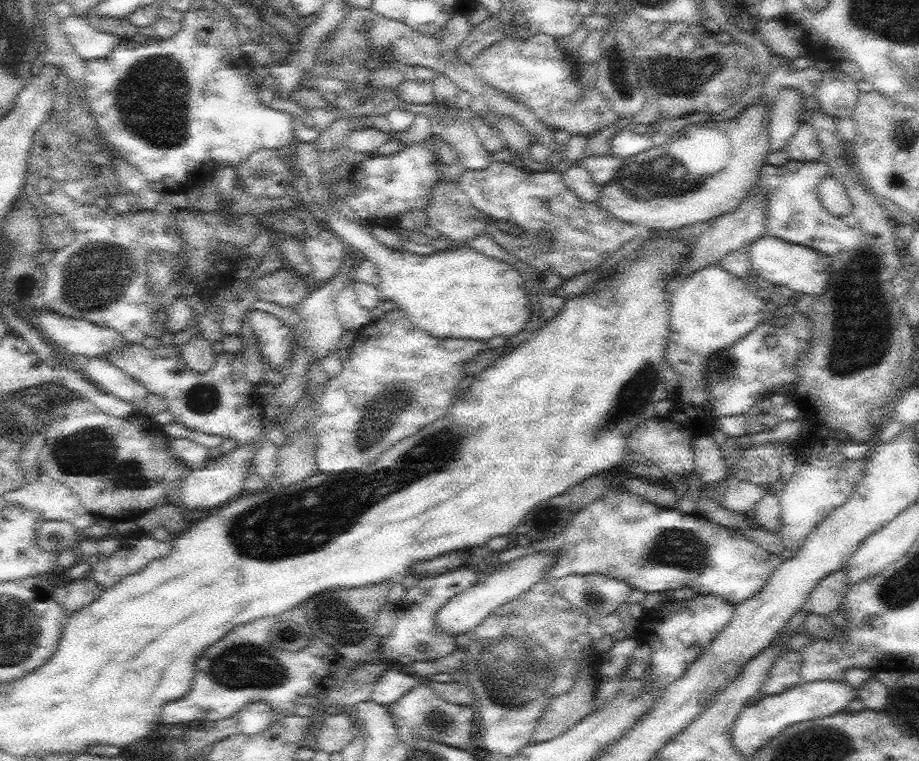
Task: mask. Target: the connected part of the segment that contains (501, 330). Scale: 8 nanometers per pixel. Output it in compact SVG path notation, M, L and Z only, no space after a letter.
M328 196L317 207L327 216L325 227L335 232L350 250L376 264L380 279L377 287L383 301L395 302L416 328L440 339L488 341L494 336L510 338L522 332L532 317L531 297L514 265L486 256L475 248L457 246L452 251L436 250L426 256L388 248L376 240L367 226L348 219Z

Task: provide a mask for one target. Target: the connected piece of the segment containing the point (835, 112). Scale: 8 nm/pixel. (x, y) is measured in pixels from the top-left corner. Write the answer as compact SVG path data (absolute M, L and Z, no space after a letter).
M838 68L826 71L816 92L823 112L838 120L852 118L860 94L858 82Z

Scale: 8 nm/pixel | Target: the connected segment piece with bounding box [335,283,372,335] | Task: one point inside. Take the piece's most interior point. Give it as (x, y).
(352, 316)

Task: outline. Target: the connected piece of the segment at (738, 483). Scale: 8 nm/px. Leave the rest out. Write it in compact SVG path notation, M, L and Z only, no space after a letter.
M731 471L725 483L725 494L720 501L726 509L737 513L752 511L769 488L767 485L744 482Z

